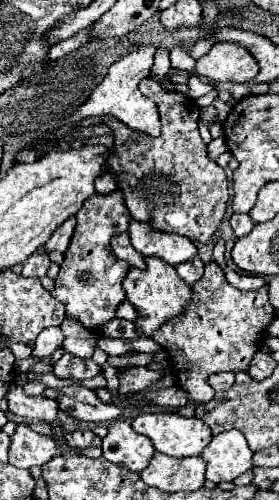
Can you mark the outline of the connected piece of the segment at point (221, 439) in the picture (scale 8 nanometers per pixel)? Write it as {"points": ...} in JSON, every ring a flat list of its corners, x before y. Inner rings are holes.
{"points":[[240,431,214,435,210,445,202,451,202,459,208,463,206,479,214,483,234,481,252,467,252,451]]}

